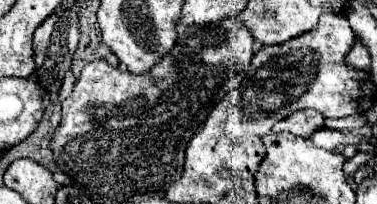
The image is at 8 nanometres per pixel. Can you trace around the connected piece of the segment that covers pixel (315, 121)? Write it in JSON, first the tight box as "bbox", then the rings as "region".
{"bbox":[277,109,325,137],"region":[[[301,109],[297,113],[291,113],[287,119],[283,119],[277,129],[289,131],[293,135],[311,137],[315,131],[325,129],[325,119],[315,109]]]}

